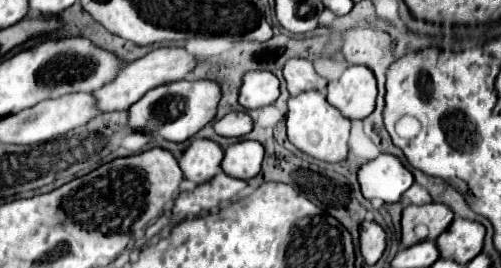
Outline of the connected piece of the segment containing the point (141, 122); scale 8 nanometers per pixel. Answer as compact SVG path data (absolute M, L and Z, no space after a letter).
M175 81L147 91L129 109L129 127L141 133L159 133L167 141L183 143L199 133L217 113L217 103L221 99L221 87L215 81Z

